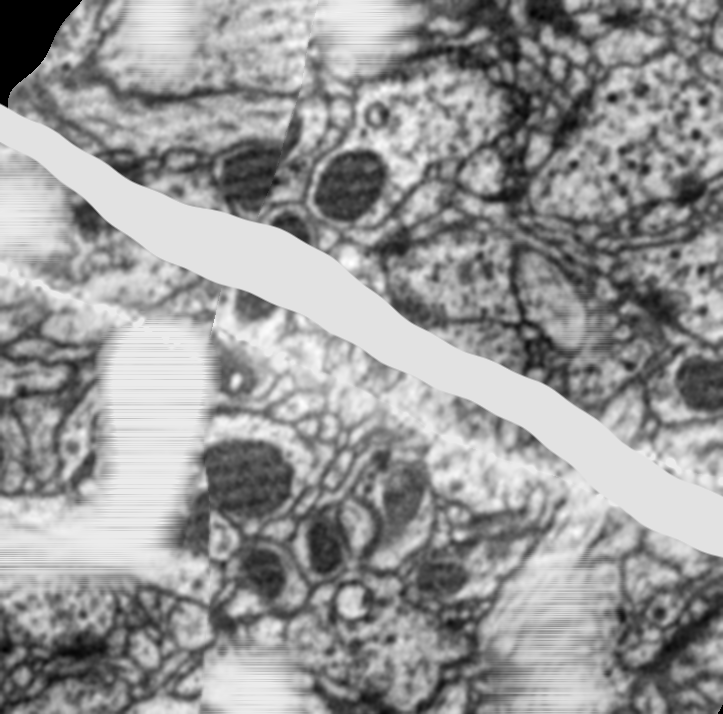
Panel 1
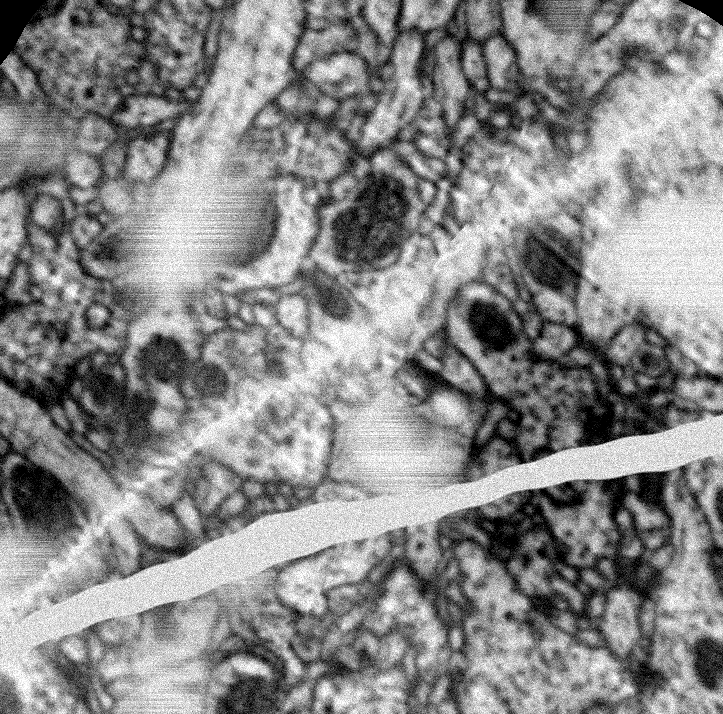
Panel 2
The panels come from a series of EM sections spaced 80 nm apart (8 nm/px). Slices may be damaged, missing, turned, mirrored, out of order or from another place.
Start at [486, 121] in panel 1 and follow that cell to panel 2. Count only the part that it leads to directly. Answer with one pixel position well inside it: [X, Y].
[558, 414]

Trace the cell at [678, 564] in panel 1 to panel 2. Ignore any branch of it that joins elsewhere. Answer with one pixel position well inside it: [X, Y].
[177, 626]

